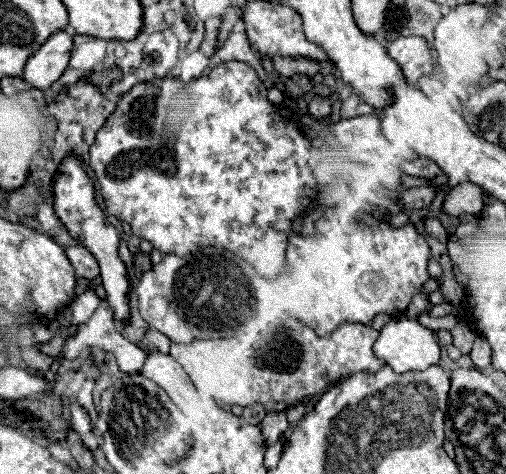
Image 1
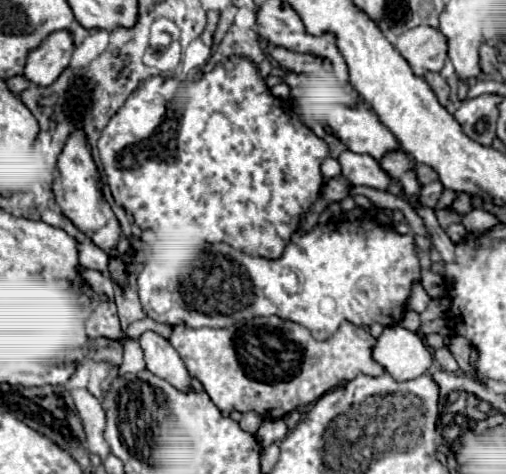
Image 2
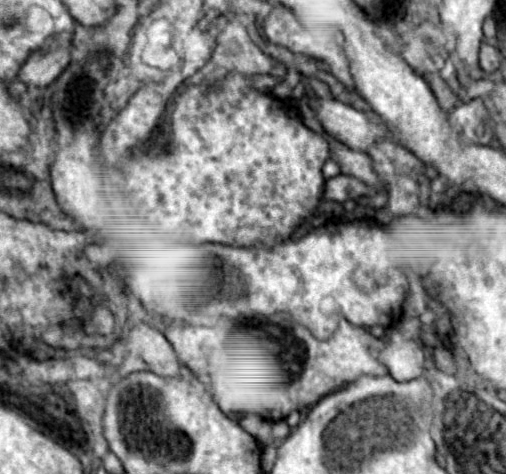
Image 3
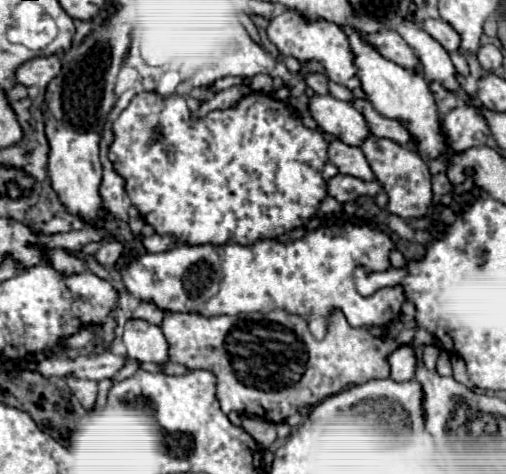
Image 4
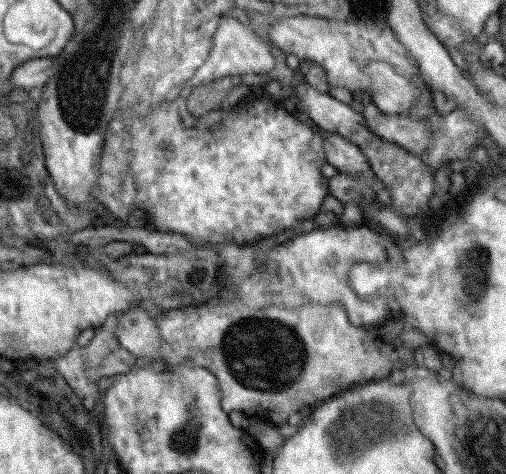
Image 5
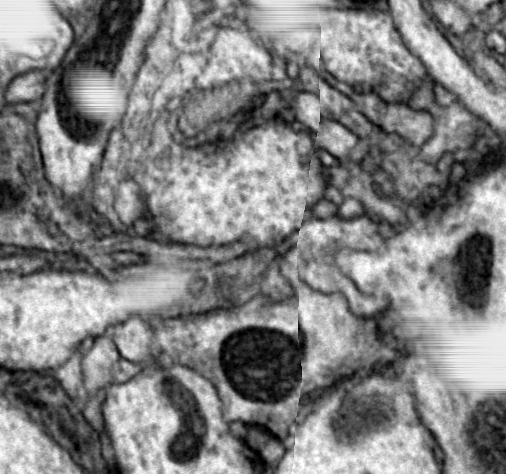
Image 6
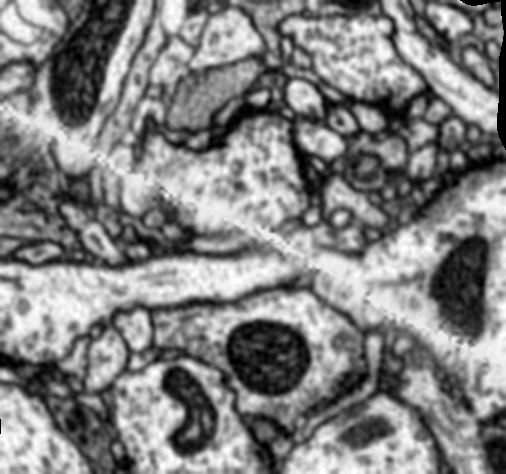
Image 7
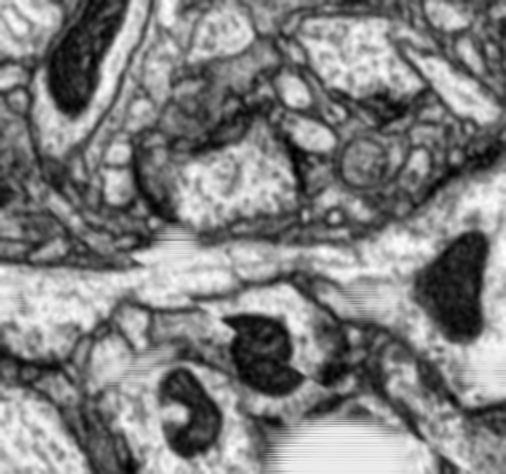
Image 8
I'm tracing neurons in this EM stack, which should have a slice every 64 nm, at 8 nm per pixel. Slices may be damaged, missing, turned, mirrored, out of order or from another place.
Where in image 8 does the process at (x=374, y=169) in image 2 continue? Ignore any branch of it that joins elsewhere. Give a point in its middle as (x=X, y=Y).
(x=312, y=137)

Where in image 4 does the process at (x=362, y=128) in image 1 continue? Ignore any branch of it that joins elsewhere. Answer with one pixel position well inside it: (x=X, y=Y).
(x=342, y=120)

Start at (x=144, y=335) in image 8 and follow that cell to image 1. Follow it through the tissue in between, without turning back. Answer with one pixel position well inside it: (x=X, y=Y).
(x=174, y=380)

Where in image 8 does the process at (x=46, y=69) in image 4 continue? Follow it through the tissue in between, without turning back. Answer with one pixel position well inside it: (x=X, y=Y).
(x=7, y=77)

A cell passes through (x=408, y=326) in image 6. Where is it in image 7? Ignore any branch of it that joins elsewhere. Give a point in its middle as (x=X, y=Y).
(x=404, y=345)

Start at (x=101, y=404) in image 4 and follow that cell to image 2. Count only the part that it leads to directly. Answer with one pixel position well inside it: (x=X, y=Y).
(x=133, y=354)

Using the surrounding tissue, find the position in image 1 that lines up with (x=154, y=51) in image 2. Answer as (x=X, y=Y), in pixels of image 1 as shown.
(x=149, y=57)

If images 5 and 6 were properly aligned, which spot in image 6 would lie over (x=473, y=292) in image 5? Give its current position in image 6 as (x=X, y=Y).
(x=473, y=282)

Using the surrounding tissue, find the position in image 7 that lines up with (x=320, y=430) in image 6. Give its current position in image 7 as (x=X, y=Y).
(x=327, y=443)

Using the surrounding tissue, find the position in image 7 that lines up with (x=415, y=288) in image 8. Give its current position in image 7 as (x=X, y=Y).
(x=418, y=291)

